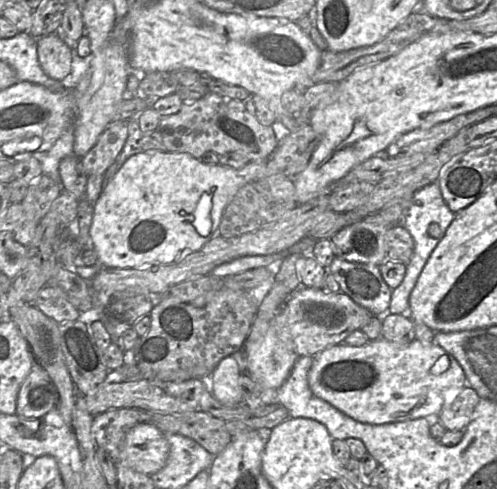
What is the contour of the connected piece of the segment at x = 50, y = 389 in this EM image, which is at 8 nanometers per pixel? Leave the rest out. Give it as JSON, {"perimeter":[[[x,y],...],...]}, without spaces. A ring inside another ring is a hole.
{"perimeter":[[[34,363],[20,387],[16,413],[28,418],[41,417],[57,408],[58,401],[53,380],[43,367]]]}

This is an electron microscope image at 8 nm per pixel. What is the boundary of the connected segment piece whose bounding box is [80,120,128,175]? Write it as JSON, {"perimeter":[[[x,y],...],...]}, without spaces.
{"perimeter":[[[111,121],[90,151],[80,158],[87,175],[104,175],[121,153],[128,135],[127,121]]]}

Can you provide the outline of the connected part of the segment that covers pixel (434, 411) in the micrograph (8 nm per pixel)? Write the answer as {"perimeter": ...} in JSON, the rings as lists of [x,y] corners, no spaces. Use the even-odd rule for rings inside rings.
{"perimeter":[[[379,338],[360,347],[340,343],[320,351],[313,356],[308,383],[315,396],[349,417],[362,423],[381,425],[422,417],[436,418],[445,404],[446,396],[465,387],[467,380],[457,360],[436,343],[414,339],[408,344],[396,344]]]}

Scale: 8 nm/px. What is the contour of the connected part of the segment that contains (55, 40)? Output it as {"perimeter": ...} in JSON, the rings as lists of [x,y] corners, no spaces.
{"perimeter":[[[58,33],[37,38],[37,54],[41,68],[50,78],[62,81],[71,73],[72,49]]]}

